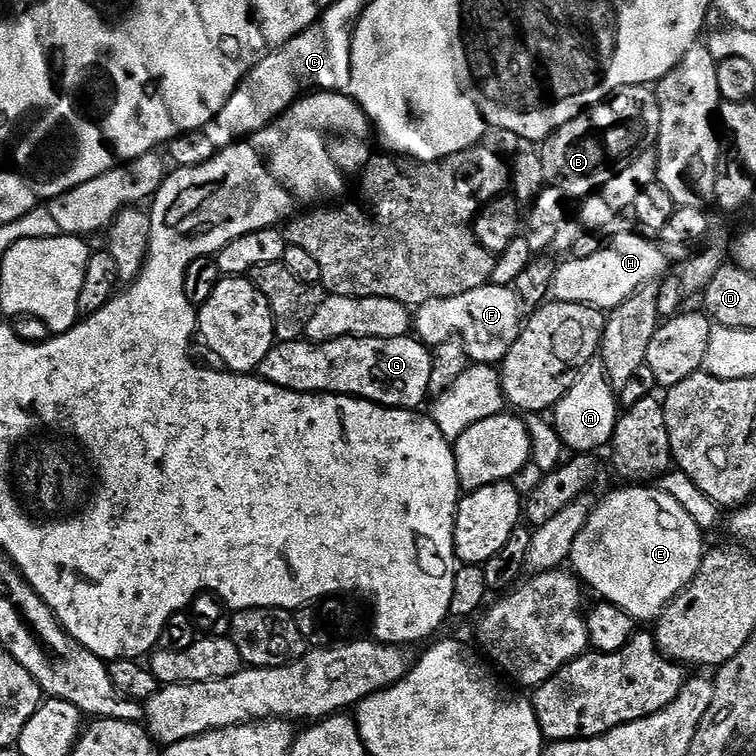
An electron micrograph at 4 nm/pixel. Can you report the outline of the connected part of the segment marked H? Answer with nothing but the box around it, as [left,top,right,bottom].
[551,231,669,310]

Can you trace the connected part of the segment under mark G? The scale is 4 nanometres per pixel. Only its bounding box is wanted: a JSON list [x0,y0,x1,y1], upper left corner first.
[258,335,432,408]

